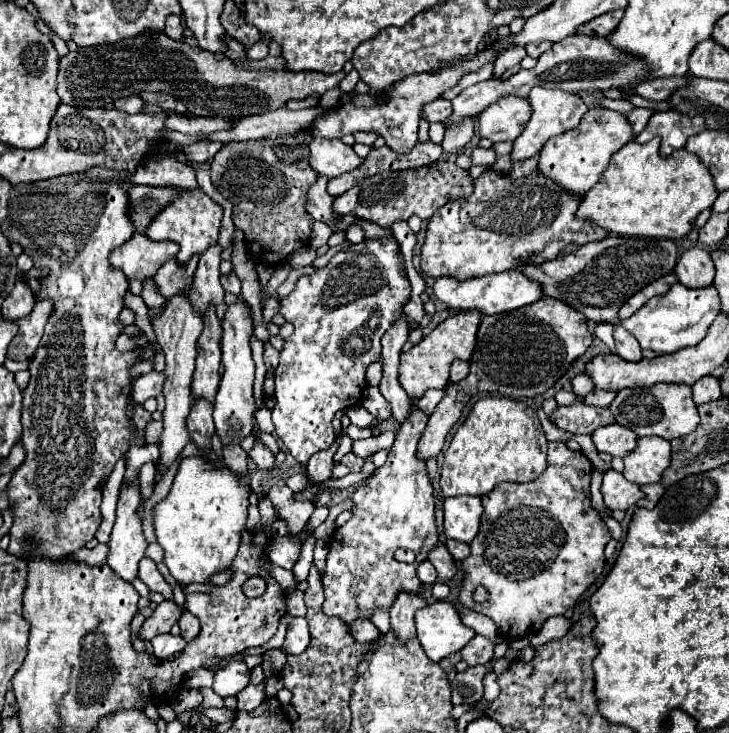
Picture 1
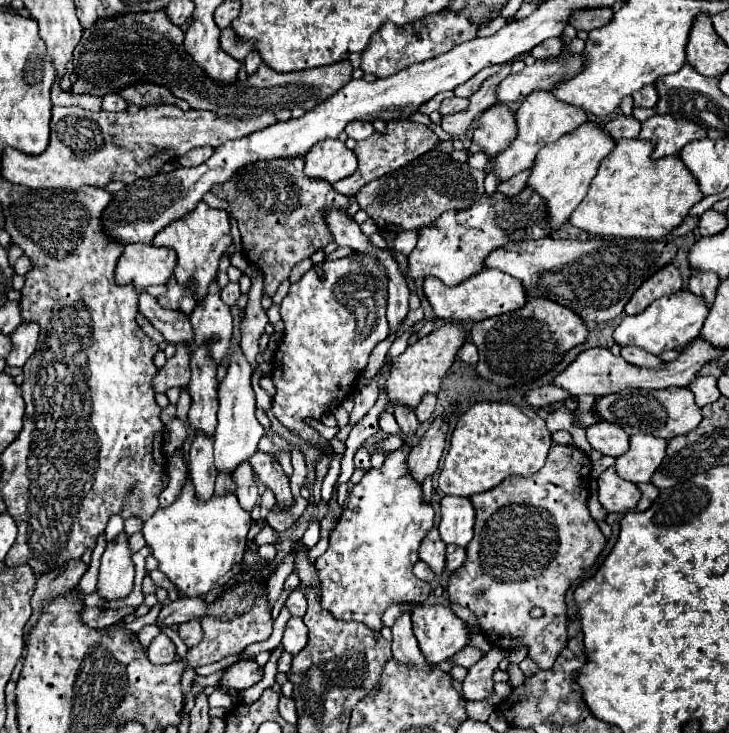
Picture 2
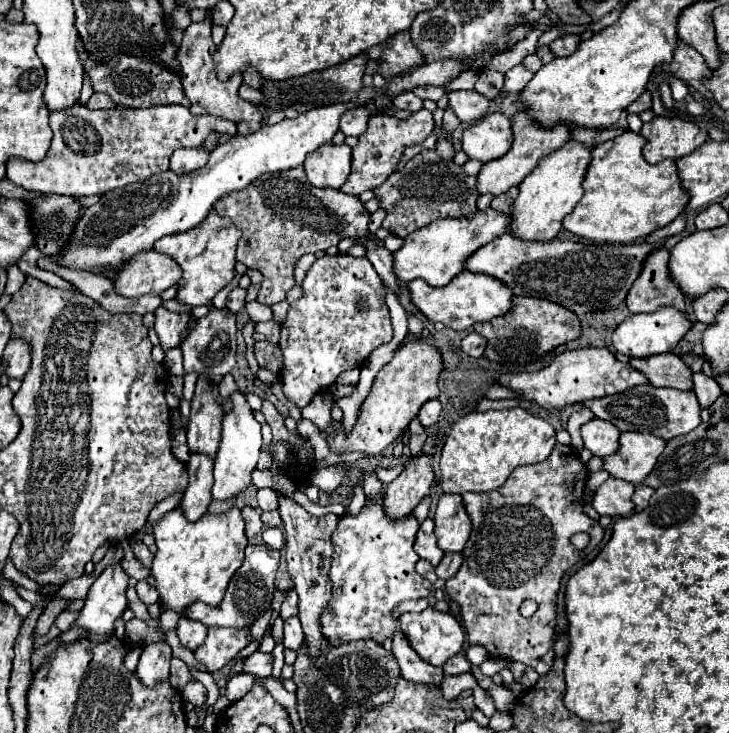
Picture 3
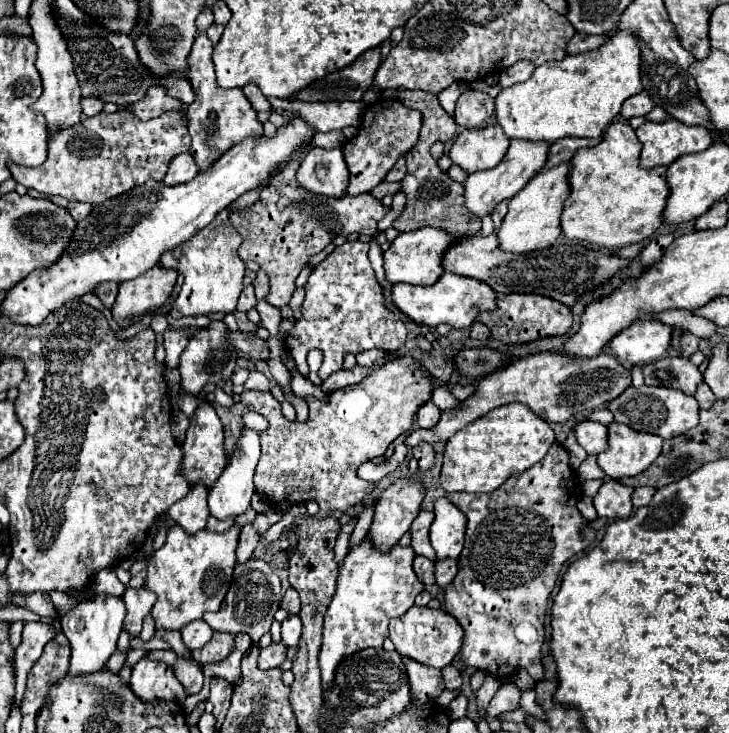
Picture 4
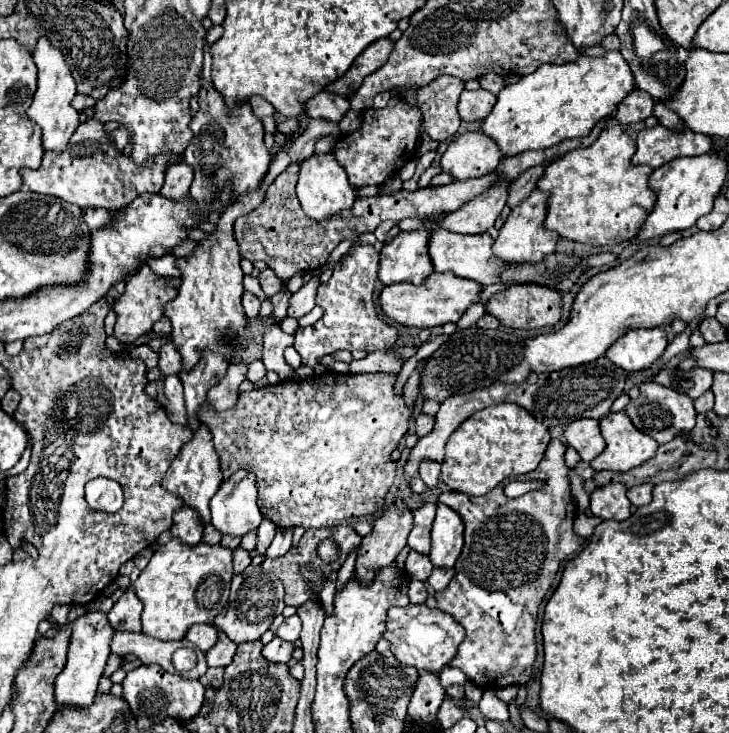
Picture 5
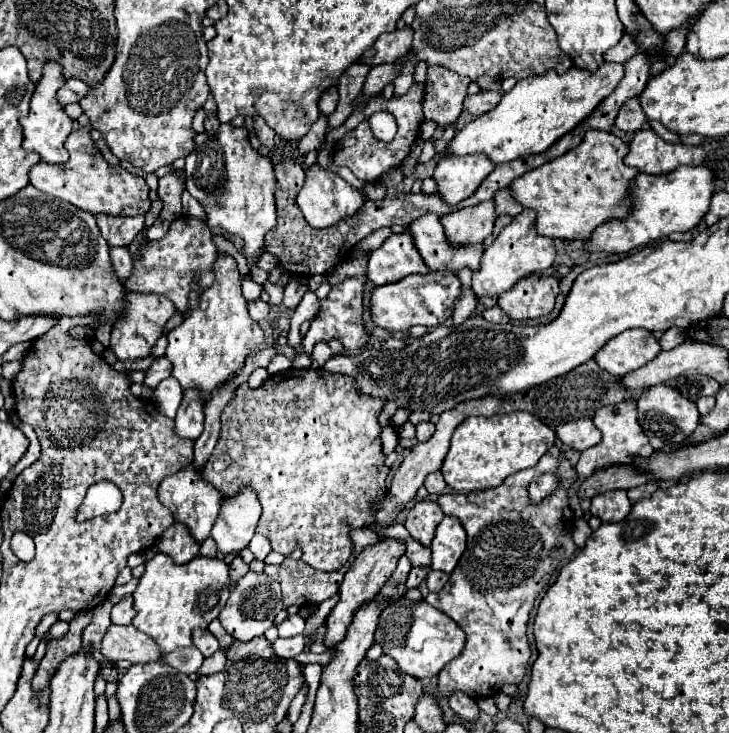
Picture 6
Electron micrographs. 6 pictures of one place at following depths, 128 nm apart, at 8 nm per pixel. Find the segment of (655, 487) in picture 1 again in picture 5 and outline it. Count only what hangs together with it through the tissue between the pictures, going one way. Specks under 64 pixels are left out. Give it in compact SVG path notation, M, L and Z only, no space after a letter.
M640 484L640 486L632 486L628 488L628 500L634 506L644 506L652 500L652 484Z

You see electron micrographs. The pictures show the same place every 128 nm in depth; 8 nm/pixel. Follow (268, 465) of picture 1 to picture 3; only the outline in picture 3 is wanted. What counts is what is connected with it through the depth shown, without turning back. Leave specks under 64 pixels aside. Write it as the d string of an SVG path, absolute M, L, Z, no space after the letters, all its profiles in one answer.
M280 496L278 512L284 522L284 536L286 536L286 560L288 560L288 574L292 578L294 590L298 592L298 608L300 608L300 622L304 628L304 642L308 646L308 656L316 660L320 656L320 648L324 636L320 632L320 614L326 608L328 600L332 598L332 582L330 582L330 562L332 562L332 534L338 528L340 516L326 514L326 516L312 516L300 504L292 502L290 498Z

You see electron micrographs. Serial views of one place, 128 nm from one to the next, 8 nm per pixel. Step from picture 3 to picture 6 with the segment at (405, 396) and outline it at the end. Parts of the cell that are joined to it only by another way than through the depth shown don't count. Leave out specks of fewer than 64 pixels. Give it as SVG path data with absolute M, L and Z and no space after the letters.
M290 368L288 372L280 372L280 374L270 376L260 388L250 388L248 384L240 384L236 388L234 398L222 410L222 434L220 434L220 440L218 440L210 460L202 468L202 478L206 482L210 482L222 494L222 498L236 496L240 492L240 488L252 488L258 494L258 500L262 504L262 516L260 516L260 522L256 526L256 532L270 540L272 550L282 552L282 554L290 554L296 548L296 544L300 544L302 552L304 552L302 558L312 568L324 570L324 572L340 570L350 560L350 556L354 552L354 542L350 538L350 532L356 530L356 528L366 528L374 522L372 502L374 502L374 498L378 498L386 492L388 468L384 468L384 452L382 452L380 424L378 424L378 414L380 414L382 408L384 408L384 404L380 404L380 400L372 400L368 396L364 396L364 398L356 396L356 384L352 384L350 376L330 374L326 370L314 370L314 368L296 370L296 368Z

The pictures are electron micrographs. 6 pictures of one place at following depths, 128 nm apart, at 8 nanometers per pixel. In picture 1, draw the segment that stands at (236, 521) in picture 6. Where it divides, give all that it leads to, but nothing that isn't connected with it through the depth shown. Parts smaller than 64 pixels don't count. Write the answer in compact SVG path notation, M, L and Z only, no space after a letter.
M242 298L236 304L228 306L228 312L222 320L224 336L222 336L222 364L224 376L220 380L220 388L214 402L214 426L216 434L220 436L222 446L240 444L246 436L254 432L254 412L256 402L252 396L252 382L254 382L254 360L250 352L250 334L252 334L252 318L250 310L244 306Z

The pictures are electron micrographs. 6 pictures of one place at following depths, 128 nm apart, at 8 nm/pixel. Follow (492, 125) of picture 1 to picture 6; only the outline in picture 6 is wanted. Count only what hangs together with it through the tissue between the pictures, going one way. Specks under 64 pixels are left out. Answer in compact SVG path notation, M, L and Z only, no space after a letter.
M456 156L456 160L440 160L432 178L438 184L438 196L444 204L458 206L478 190L492 170L492 164L484 156Z

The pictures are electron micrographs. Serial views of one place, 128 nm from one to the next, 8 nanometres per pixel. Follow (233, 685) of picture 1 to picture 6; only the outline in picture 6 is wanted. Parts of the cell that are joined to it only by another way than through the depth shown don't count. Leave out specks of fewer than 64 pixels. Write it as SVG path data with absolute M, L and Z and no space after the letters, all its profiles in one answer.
M298 634L296 638L278 638L274 640L274 652L280 658L294 658L298 656L302 650L306 648L306 640L302 634Z

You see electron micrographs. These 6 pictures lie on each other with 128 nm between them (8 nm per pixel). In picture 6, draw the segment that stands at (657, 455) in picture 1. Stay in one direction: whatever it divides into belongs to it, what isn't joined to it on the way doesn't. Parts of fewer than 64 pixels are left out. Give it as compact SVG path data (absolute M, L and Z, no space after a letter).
M624 400L620 404L608 404L606 408L598 408L596 414L592 416L592 422L596 428L602 432L602 440L594 446L588 448L580 454L580 460L576 464L576 472L580 474L580 479L568 490L568 497L572 498L578 491L580 484L598 468L604 464L626 464L630 456L650 456L654 448L650 446L648 438L644 436L640 424L638 424L638 410L636 410L636 400Z

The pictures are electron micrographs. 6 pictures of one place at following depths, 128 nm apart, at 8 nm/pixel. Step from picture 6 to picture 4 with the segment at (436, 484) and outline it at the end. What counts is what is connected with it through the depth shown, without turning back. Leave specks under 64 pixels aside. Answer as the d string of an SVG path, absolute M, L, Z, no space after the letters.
M418 444L416 448L412 448L412 452L414 452L414 458L418 460L420 472L432 470L432 466L434 466L434 450L432 450L430 444Z

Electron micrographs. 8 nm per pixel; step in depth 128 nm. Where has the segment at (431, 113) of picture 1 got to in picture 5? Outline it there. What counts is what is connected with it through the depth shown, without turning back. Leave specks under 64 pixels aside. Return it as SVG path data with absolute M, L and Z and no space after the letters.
M464 90L462 96L460 96L460 102L458 102L458 112L460 112L460 118L466 120L466 122L480 122L484 120L484 116L488 116L488 112L492 110L492 106L496 104L496 96L488 90Z

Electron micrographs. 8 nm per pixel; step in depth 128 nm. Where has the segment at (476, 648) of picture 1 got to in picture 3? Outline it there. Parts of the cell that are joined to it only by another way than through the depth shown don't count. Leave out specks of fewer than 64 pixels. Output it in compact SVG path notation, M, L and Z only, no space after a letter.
M458 652L456 656L452 656L444 666L444 676L458 676L458 674L464 674L464 672L470 672L470 662L466 660L466 654L464 652Z

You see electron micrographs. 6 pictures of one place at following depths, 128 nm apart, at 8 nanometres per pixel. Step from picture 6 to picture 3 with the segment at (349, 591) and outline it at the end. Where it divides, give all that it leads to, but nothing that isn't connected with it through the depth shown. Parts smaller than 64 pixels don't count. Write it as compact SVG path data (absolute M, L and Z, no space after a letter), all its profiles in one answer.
M430 456L412 458L402 474L386 484L384 492L384 512L388 518L400 520L412 514L412 510L418 506L418 502L428 496L430 486L434 482L434 470Z

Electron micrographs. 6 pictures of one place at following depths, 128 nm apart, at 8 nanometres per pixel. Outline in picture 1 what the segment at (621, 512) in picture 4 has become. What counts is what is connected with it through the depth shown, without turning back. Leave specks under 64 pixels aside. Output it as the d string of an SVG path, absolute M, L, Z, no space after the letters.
M606 470L602 480L602 496L604 504L610 510L628 510L644 496L640 488L628 482L620 472Z

